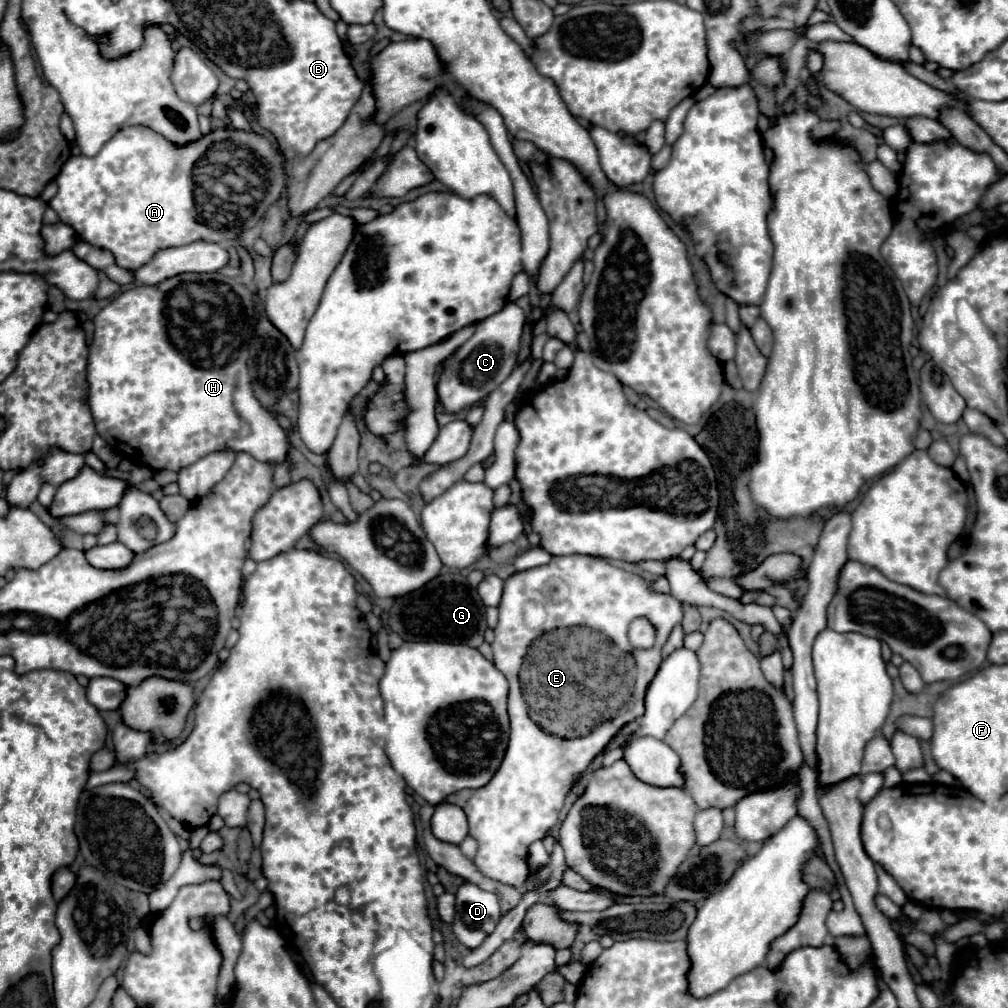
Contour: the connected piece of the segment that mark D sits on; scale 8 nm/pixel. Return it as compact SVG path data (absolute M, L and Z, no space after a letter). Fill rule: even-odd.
M464 883L456 891L456 915L452 931L462 945L476 949L494 931L500 915L498 897L494 893L472 883Z

